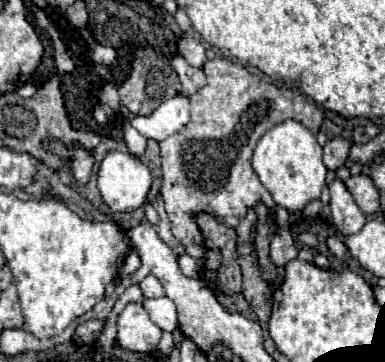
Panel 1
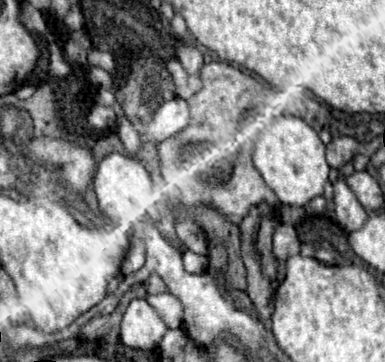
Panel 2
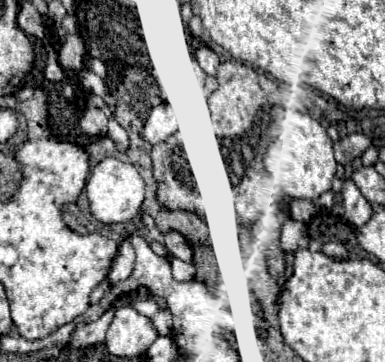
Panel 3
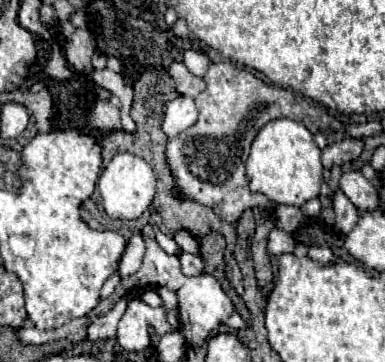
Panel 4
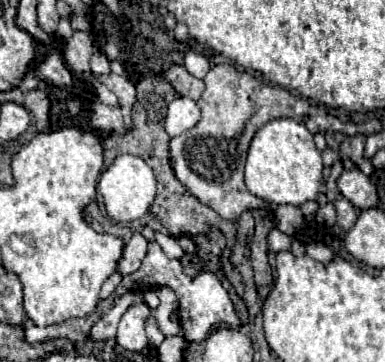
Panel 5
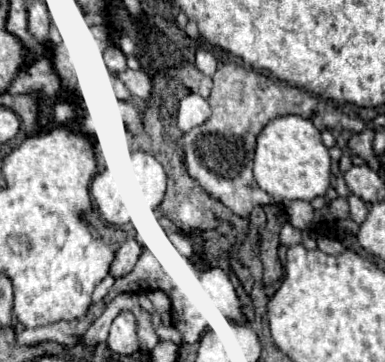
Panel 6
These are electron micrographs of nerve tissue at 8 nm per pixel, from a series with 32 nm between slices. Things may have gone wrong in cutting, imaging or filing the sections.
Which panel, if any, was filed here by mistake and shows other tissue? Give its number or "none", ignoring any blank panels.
none

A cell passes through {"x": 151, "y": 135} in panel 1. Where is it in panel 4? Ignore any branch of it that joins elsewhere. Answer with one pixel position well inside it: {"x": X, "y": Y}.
{"x": 181, "y": 113}

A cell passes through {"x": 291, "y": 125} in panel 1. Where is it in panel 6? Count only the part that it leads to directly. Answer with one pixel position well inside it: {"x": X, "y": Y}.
{"x": 292, "y": 162}

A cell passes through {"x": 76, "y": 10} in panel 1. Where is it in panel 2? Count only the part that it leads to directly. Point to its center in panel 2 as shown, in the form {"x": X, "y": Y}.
{"x": 74, "y": 21}

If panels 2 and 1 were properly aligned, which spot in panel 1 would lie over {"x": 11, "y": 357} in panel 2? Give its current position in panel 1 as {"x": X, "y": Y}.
{"x": 7, "y": 360}

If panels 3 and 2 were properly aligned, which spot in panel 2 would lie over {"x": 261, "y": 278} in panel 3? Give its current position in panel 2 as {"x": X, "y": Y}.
{"x": 255, "y": 282}

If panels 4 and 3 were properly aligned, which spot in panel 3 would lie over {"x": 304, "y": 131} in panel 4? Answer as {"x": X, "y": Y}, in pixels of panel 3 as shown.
{"x": 316, "y": 124}

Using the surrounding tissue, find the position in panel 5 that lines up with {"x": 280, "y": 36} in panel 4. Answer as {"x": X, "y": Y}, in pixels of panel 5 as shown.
{"x": 280, "y": 36}

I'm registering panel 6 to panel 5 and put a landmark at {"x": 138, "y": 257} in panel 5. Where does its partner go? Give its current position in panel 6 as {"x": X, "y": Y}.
{"x": 130, "y": 260}

